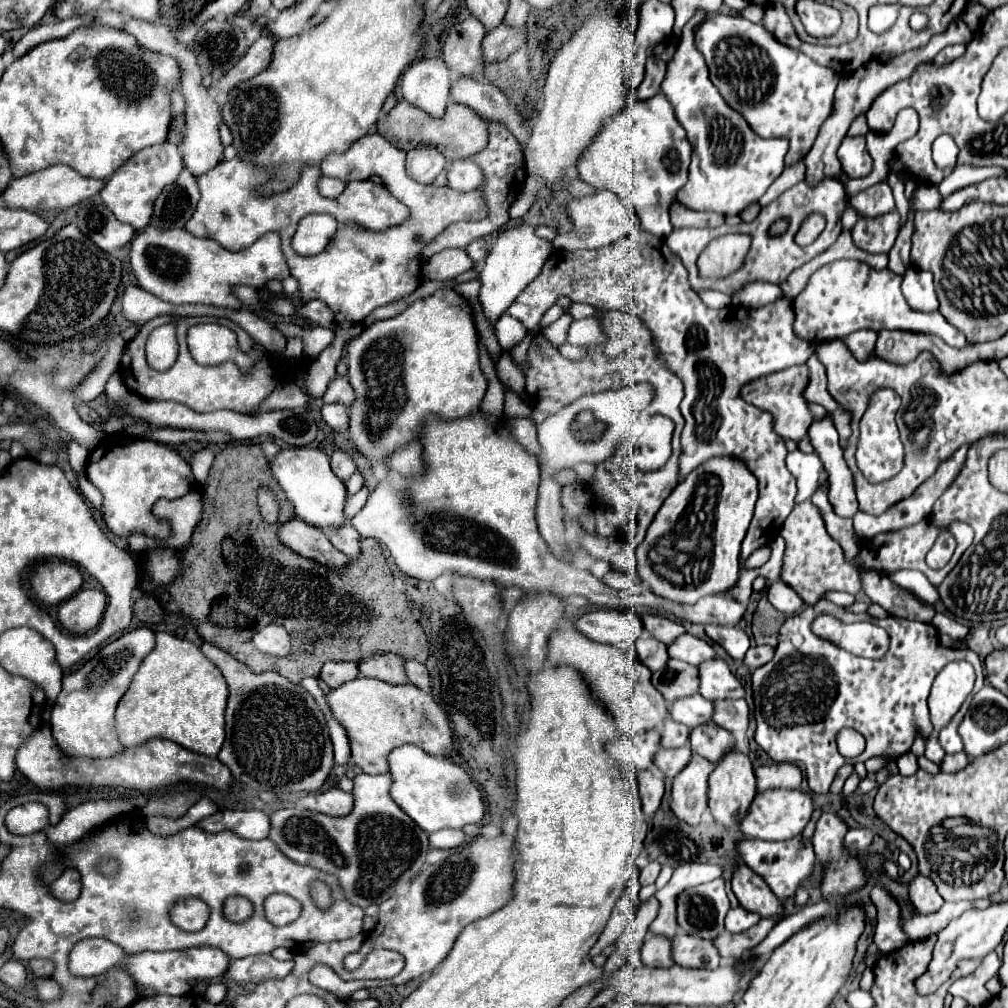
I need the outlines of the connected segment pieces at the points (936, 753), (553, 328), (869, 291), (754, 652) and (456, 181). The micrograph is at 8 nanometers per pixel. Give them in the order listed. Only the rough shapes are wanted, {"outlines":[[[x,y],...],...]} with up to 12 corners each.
{"outlines":[[[936,729],[926,737],[924,757],[942,761],[944,749],[938,743]],[[564,313],[558,321],[542,329],[546,339],[560,347],[572,317]],[[860,261],[820,267],[792,301],[810,343],[908,329],[972,343],[908,305],[902,275]],[[754,645],[744,657],[750,671],[774,657],[774,647]],[[472,159],[452,161],[448,187],[472,191],[480,187],[482,173]]]}

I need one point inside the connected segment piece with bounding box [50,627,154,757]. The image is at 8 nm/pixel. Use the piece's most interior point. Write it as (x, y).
(82, 720)

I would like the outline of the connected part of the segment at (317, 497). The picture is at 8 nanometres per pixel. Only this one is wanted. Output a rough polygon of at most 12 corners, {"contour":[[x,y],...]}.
{"contour":[[286,447],[270,471],[300,519],[346,523],[346,487],[330,457]]}

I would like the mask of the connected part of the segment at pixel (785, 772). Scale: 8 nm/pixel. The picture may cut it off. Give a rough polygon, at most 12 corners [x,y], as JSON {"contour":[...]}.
{"contour":[[794,763],[762,765],[758,789],[798,789],[802,771]]}

